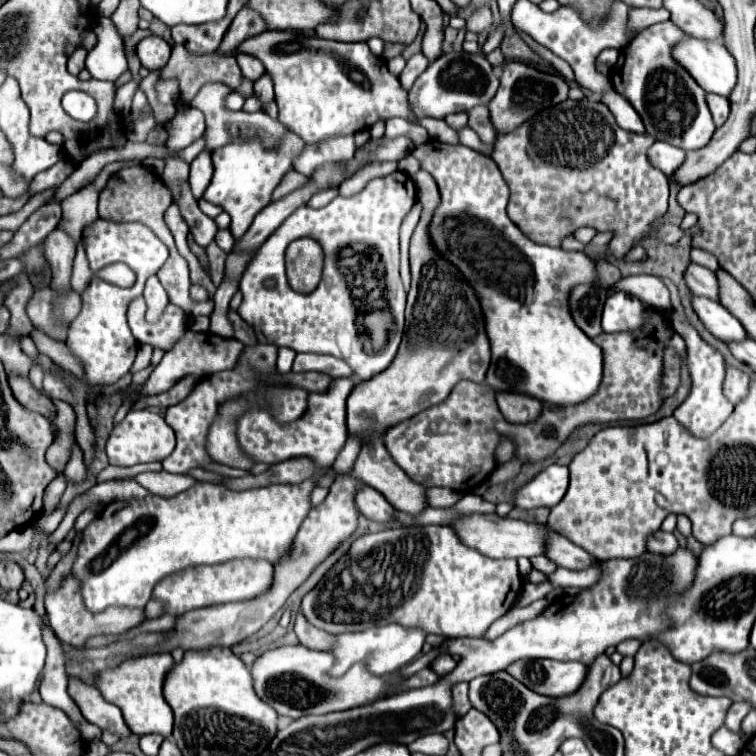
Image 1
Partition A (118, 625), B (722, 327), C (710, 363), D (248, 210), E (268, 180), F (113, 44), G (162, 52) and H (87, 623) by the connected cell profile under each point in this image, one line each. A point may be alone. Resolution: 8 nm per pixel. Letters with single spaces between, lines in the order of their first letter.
A H
B
C
D E
F
G

